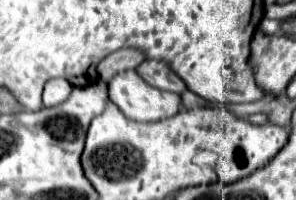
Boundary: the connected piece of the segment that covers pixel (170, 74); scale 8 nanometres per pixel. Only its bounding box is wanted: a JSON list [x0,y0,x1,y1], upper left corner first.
[138,59,188,93]

